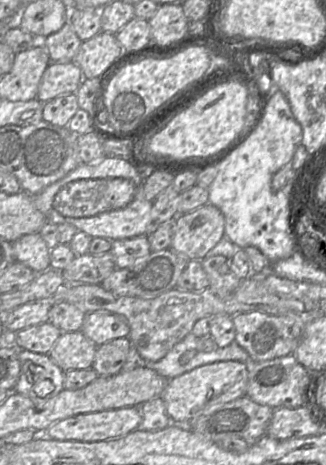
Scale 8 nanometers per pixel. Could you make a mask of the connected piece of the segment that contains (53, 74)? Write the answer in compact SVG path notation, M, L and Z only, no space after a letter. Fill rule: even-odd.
M74 61L50 62L44 70L36 98L45 103L60 95L76 93L83 75Z

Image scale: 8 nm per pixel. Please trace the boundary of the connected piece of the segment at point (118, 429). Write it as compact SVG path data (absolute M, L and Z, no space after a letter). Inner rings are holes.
M130 406L68 417L54 423L40 435L56 440L106 441L138 429L141 421L141 407Z

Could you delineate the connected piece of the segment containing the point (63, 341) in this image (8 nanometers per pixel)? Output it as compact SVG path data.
M79 330L64 332L49 352L51 359L64 371L92 367L97 345Z

